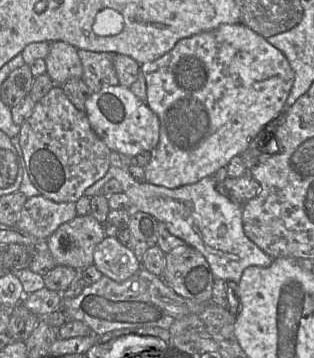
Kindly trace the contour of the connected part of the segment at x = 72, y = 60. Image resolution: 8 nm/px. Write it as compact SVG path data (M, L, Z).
M63 41L50 42L48 55L44 59L47 74L60 86L72 78L82 78L83 67L78 55L78 49Z

